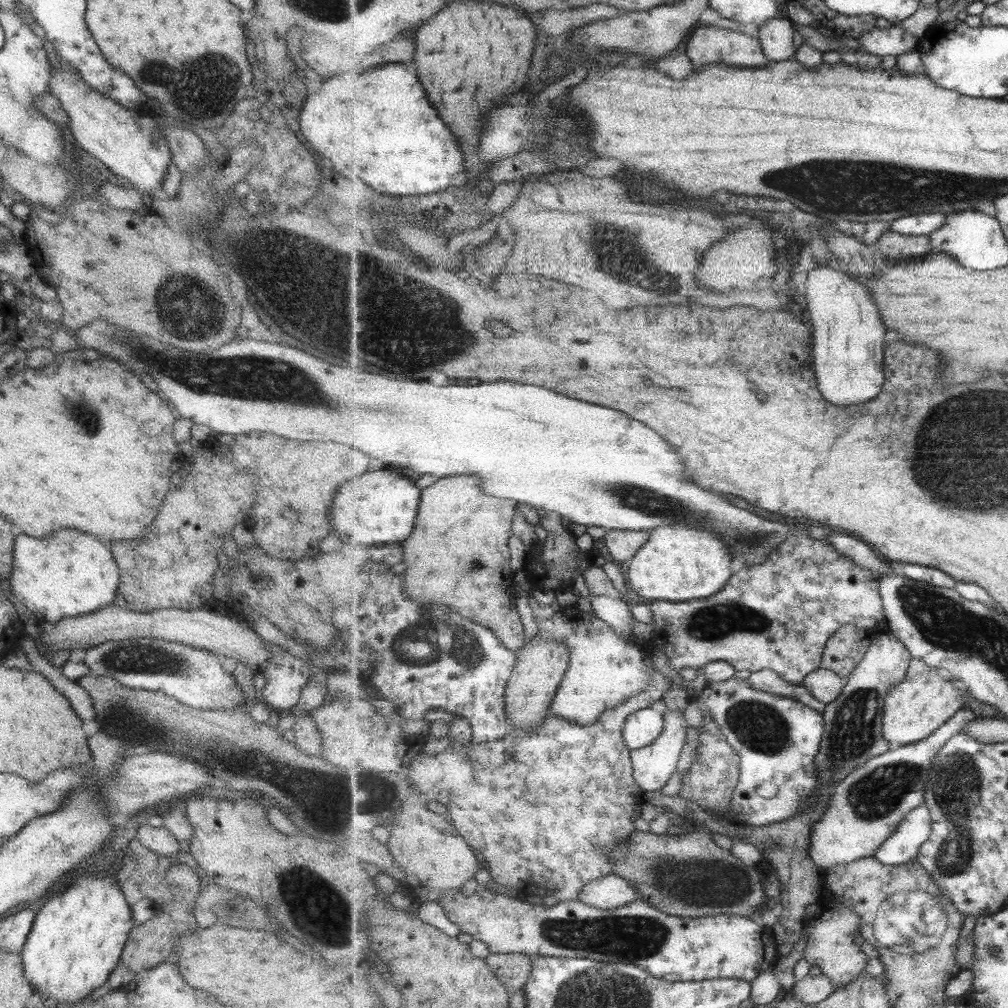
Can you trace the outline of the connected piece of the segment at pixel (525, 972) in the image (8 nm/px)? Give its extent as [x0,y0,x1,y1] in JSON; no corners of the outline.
[487,954,534,990]

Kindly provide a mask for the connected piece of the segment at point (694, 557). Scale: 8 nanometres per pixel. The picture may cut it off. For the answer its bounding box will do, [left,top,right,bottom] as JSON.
[629,526,732,602]

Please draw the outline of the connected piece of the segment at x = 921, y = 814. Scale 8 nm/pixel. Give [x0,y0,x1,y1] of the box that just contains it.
[876,805,934,866]

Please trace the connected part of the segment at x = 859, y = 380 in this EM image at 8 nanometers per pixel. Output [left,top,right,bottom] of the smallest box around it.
[806,267,886,406]

